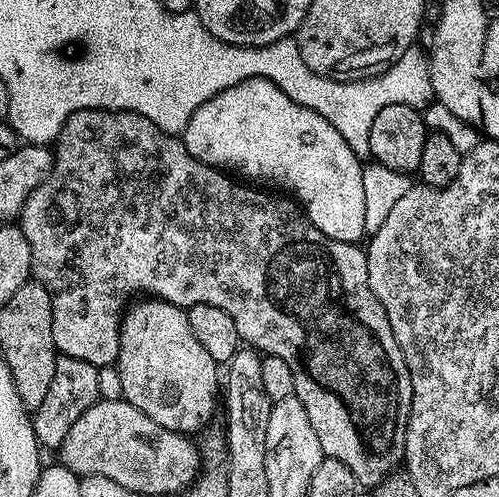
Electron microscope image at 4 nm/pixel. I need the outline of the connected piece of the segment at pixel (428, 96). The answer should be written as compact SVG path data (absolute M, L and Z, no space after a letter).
M178 35L178 43L162 43L162 55L160 59L154 59L154 117L148 117L148 121L152 121L152 125L156 125L161 131L181 133L185 131L192 113L196 113L196 109L200 109L200 105L216 93L245 79L270 79L297 103L320 113L348 141L348 145L358 154L358 158L366 161L371 158L372 121L376 121L376 113L380 113L380 109L385 109L388 105L408 105L425 109L435 102L430 60L427 52L421 51L421 46L415 45L408 48L395 63L365 79L344 80L330 79L327 75L319 75L317 79L314 79L316 73L310 75L313 70L308 69L307 64L302 67L305 61L304 57L300 57L297 38L287 37L276 41L276 44L278 47L271 47L270 44L264 45L266 51L234 51L236 45L227 43L224 47L218 47L218 43L210 43L206 35Z

